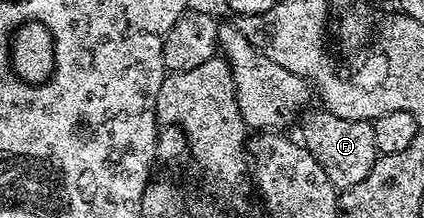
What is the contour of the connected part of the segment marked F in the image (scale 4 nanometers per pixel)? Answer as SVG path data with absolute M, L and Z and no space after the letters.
M309 109L300 116L301 123L300 142L319 161L323 173L331 181L331 185L338 189L354 187L371 173L371 165L379 158L379 152L375 145L375 129L368 119L351 121L350 119L340 119L324 109L313 111Z

